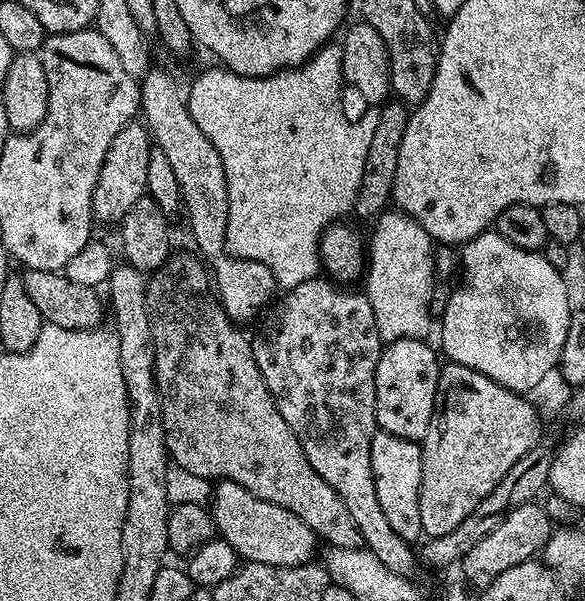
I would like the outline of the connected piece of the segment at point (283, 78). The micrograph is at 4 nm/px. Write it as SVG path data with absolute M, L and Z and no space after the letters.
M329 43L327 45L323 45L321 49L315 53L309 61L304 62L304 64L297 65L294 69L279 69L277 73L272 73L269 75L269 77L243 77L237 73L231 73L227 67L216 68L220 69L208 69L204 74L201 75L201 77L194 78L192 81L192 86L187 86L186 96L190 115L193 116L194 122L197 123L199 130L202 131L202 134L206 135L207 139L210 139L210 143L212 143L215 150L218 151L218 155L220 155L222 159L222 167L225 169L226 191L228 192L229 201L229 215L226 219L225 247L227 252L233 257L241 257L247 261L257 261L258 263L262 263L274 275L277 286L279 286L281 290L287 291L294 287L298 287L299 284L305 283L306 280L315 278L317 274L321 272L322 262L320 260L320 234L325 233L330 226L337 224L337 222L339 222L341 219L347 218L344 217L347 215L347 213L351 214L353 212L356 203L356 196L358 195L358 187L362 183L362 167L366 164L366 151L370 148L370 138L374 135L374 127L378 127L378 112L375 108L368 107L365 108L365 113L362 114L357 121L347 121L347 119L344 118L344 113L342 110L340 110L340 88L343 90L346 82L344 76L342 75L342 47L339 43Z

